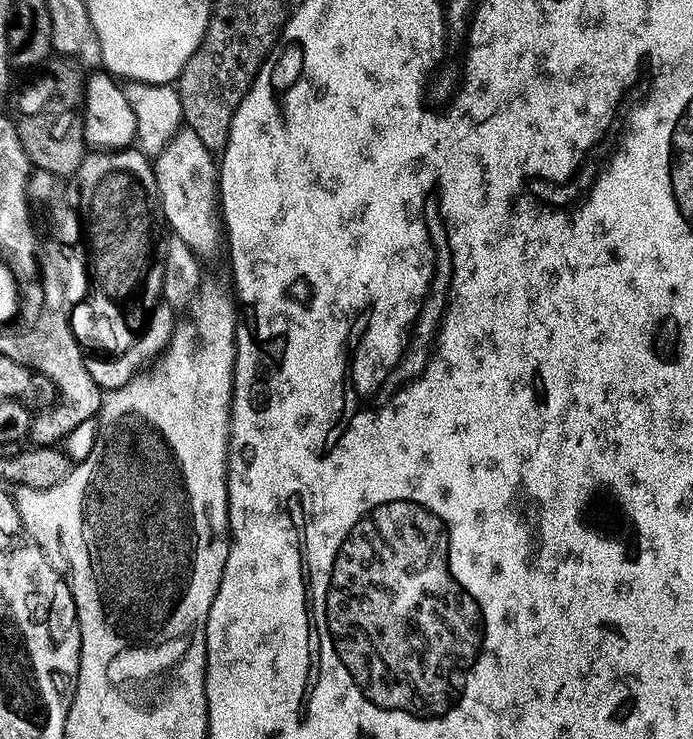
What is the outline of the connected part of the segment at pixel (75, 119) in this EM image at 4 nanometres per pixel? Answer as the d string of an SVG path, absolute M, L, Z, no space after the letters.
M56 58L52 64L52 100L44 96L44 88L36 84L29 90L28 96L20 100L20 120L15 121L15 126L20 132L20 141L26 150L33 169L49 171L63 178L75 177L80 172L80 163L86 155L86 143L84 140L84 89L86 72L76 65L72 58Z

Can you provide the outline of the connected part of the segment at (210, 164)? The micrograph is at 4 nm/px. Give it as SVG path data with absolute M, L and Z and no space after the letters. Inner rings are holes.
M183 127L171 139L154 163L160 202L171 233L186 242L199 259L214 257L221 251L224 234L218 209L219 171L215 155L192 128Z

